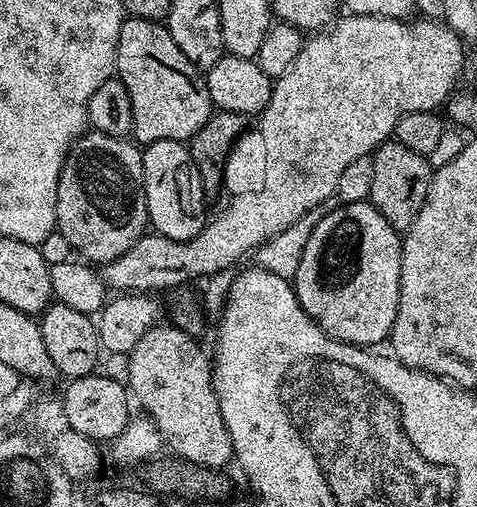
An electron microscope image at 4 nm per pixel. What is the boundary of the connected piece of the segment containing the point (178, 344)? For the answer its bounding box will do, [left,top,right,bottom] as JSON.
[126,324,233,470]

